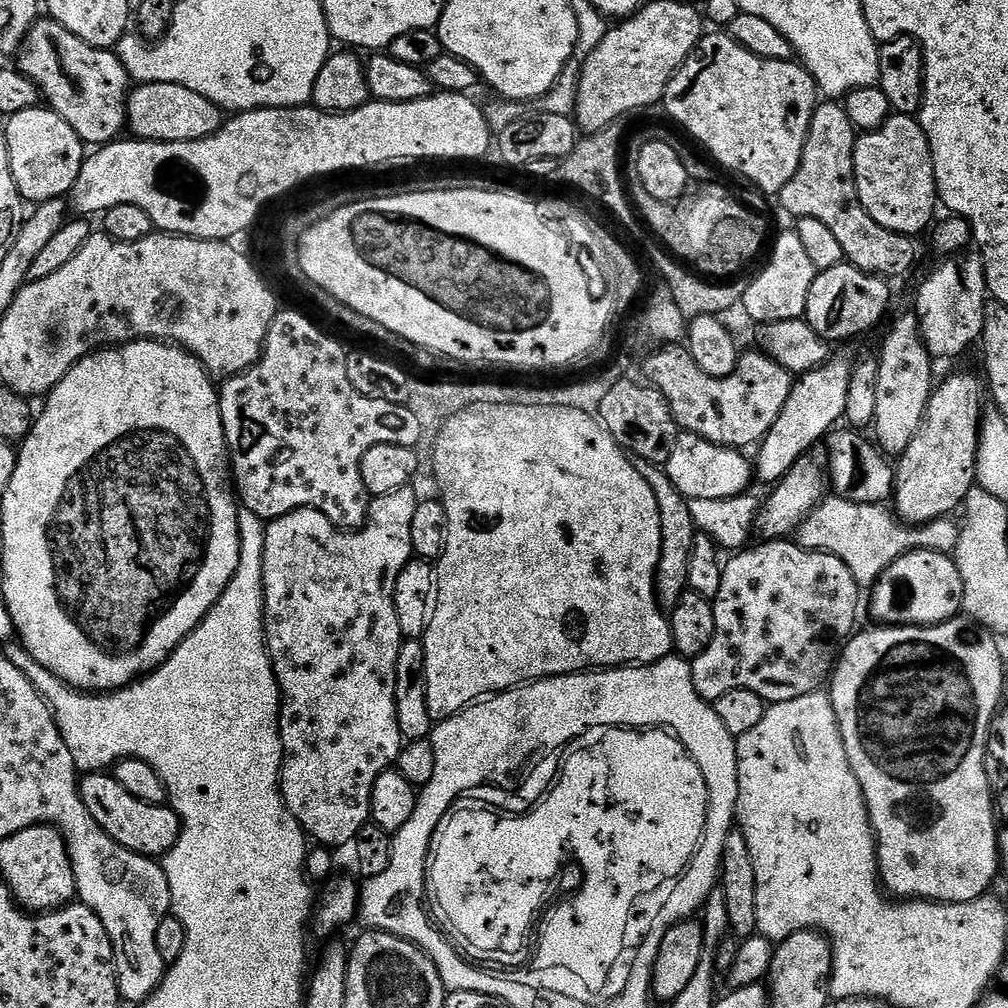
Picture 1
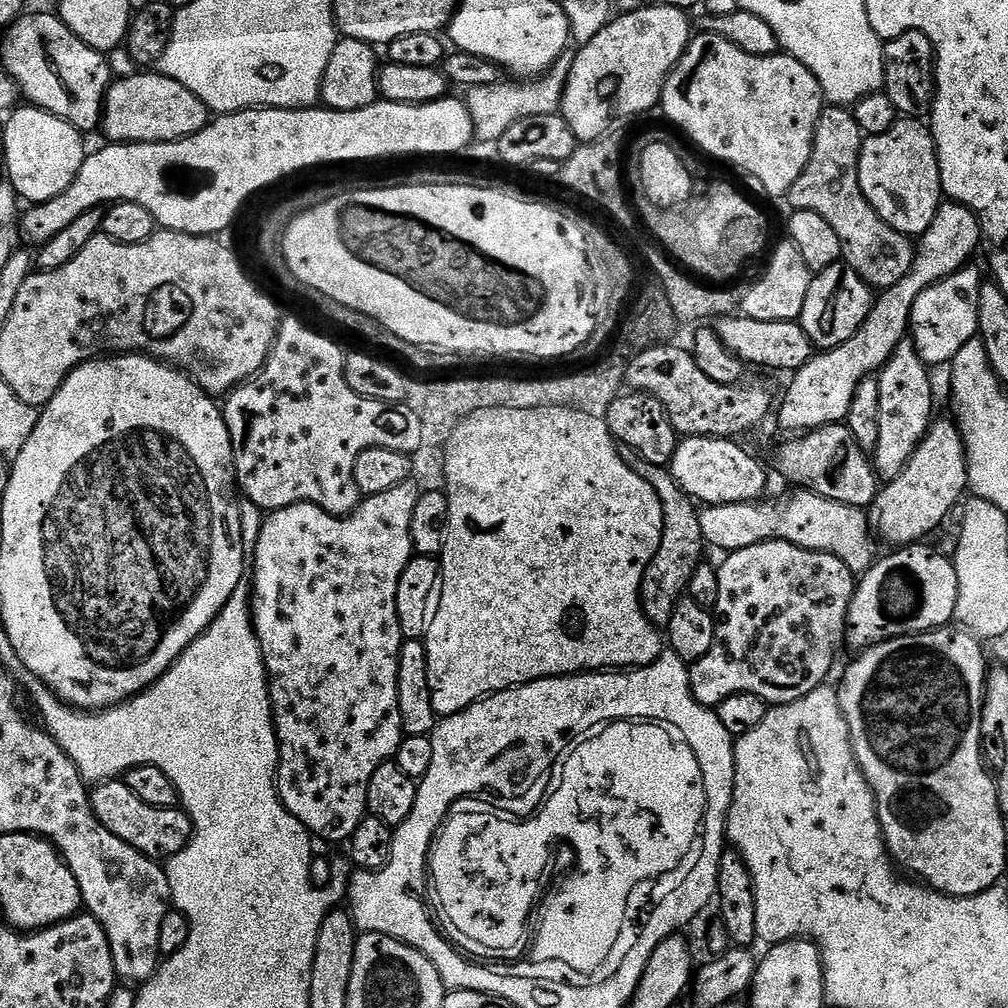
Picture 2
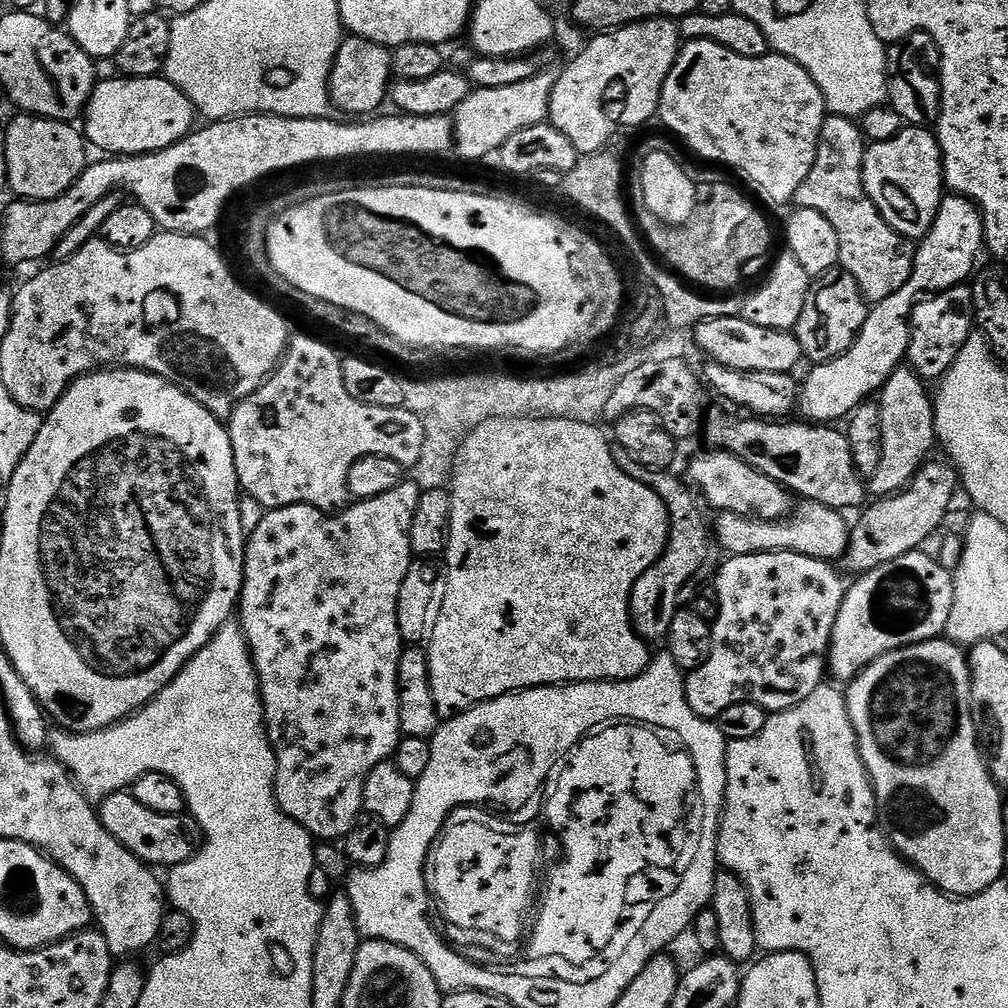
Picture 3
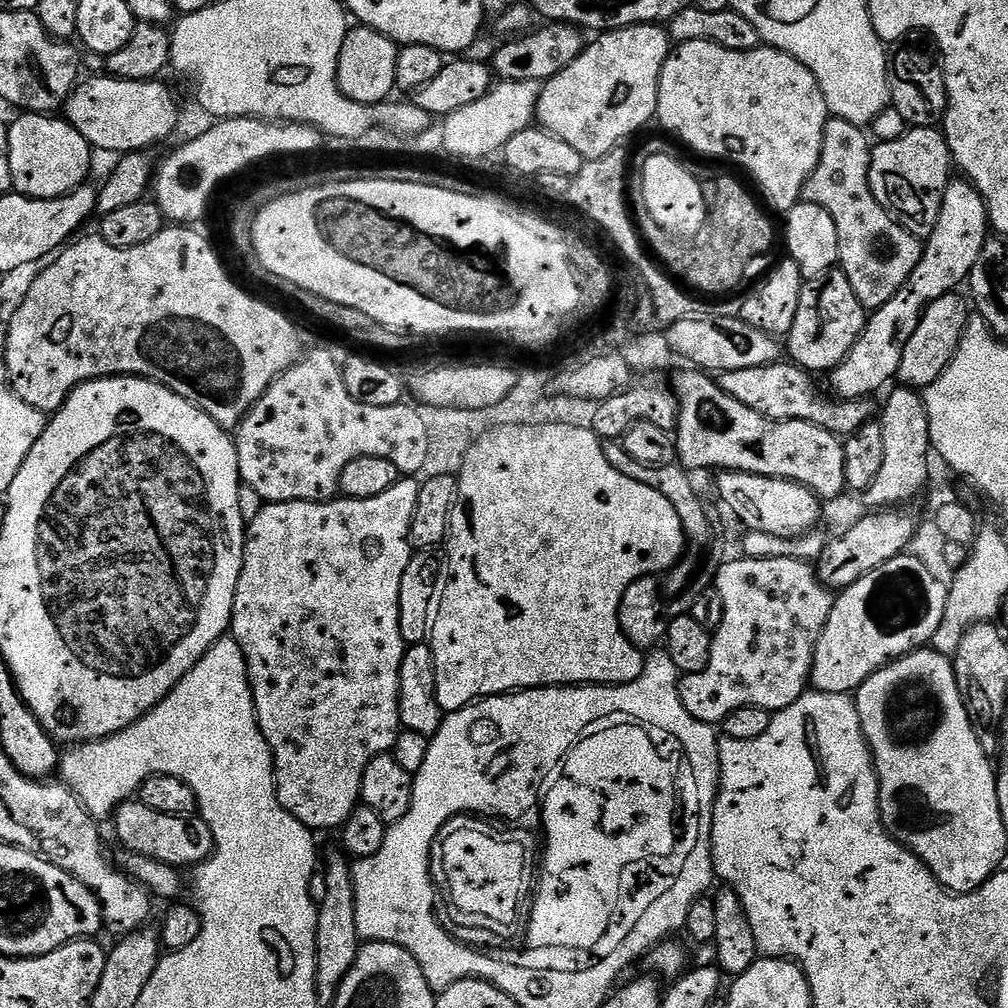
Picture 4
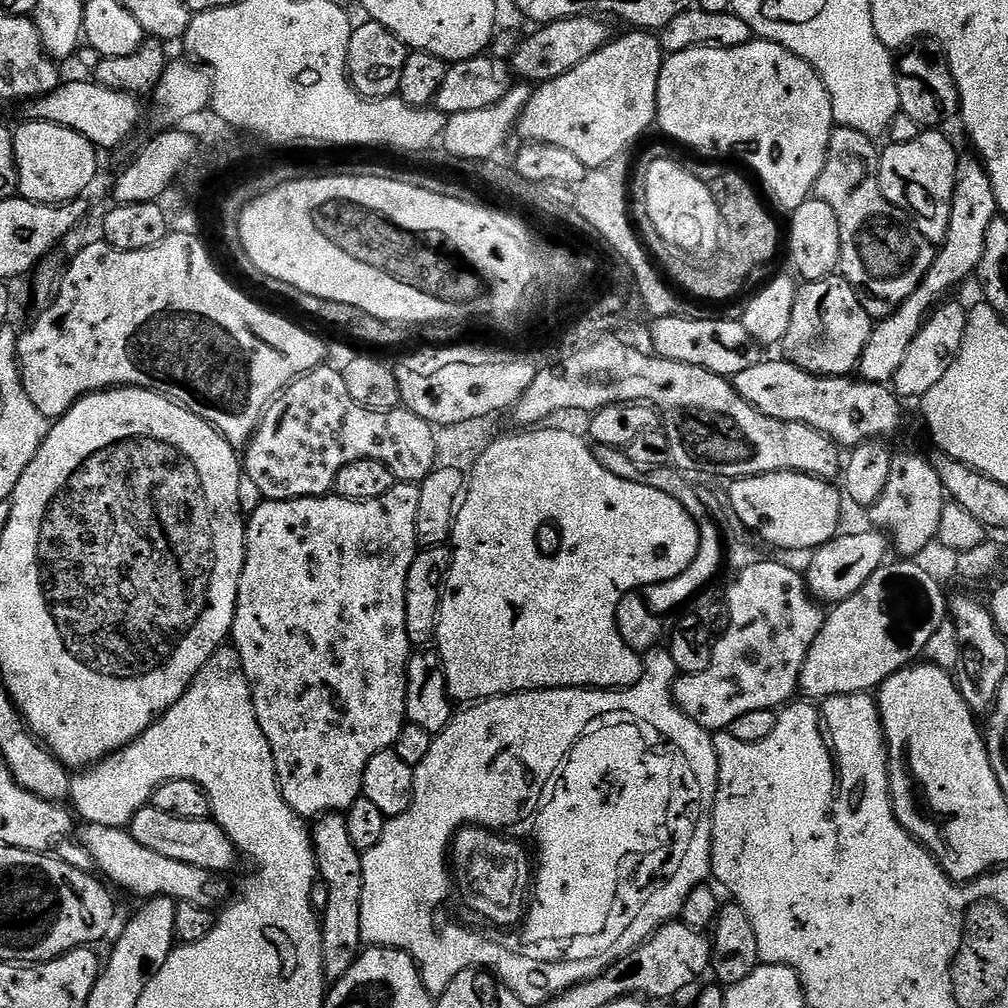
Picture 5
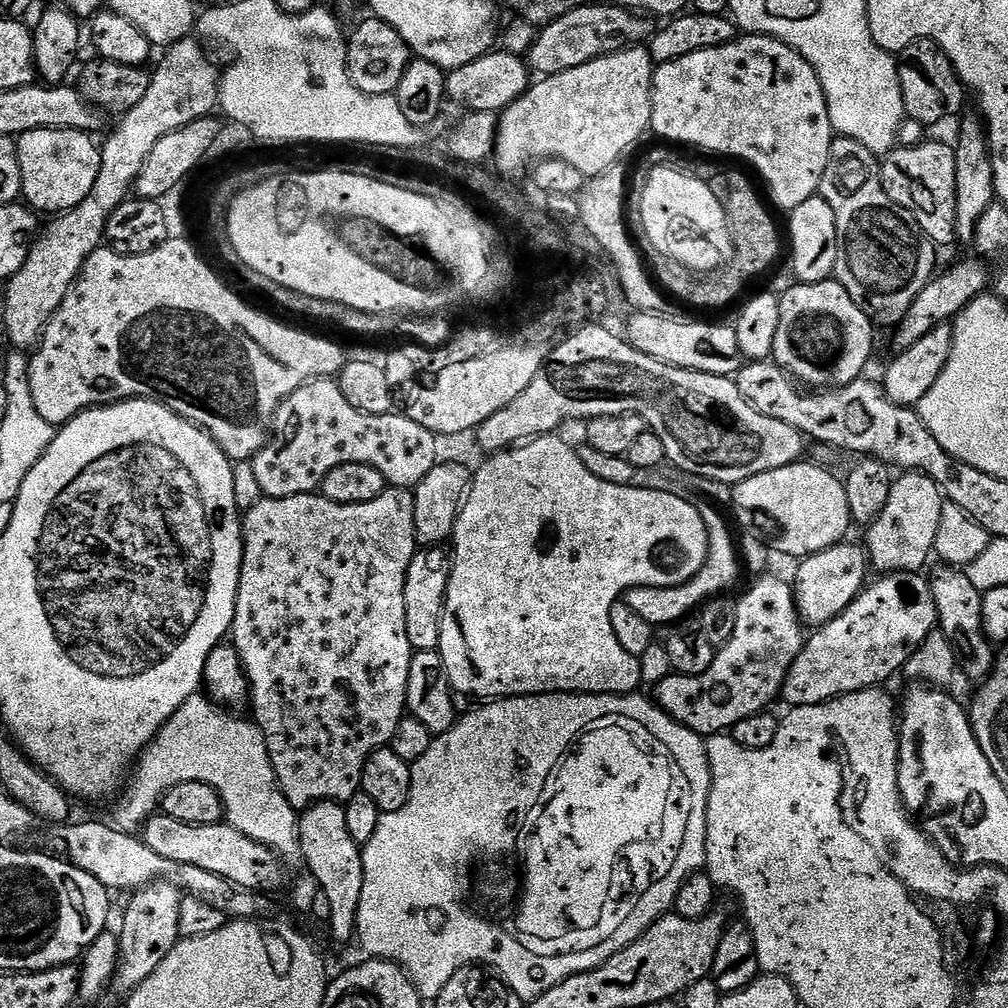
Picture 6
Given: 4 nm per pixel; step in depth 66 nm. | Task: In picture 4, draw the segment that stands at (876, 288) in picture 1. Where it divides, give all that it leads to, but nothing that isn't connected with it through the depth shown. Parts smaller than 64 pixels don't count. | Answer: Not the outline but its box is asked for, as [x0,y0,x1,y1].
[786,270,866,373]

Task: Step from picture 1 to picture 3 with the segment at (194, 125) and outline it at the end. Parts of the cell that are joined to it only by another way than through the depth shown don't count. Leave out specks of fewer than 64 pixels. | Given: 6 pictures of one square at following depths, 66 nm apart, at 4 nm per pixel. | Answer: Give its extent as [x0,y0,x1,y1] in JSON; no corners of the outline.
[82,75,198,156]

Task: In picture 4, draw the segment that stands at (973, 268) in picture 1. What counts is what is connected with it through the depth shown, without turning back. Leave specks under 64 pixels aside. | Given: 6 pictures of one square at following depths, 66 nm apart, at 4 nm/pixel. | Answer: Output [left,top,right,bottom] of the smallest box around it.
[898,292,970,390]

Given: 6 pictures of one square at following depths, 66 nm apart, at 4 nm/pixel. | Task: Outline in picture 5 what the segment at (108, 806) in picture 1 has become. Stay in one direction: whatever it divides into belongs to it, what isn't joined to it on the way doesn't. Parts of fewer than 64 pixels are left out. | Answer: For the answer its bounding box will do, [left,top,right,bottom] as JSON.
[130,806,238,874]

